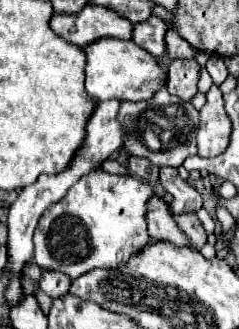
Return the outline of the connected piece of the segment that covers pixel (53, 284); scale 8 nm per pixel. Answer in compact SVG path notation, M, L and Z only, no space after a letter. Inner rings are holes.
M44 271L40 279L40 289L54 299L58 295L66 295L70 289L70 283L72 279L68 275L62 275L58 271Z

